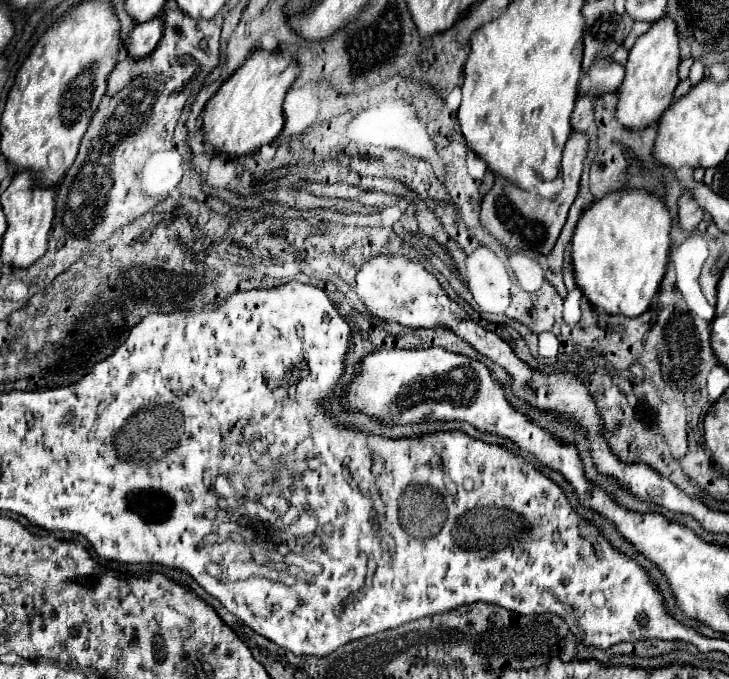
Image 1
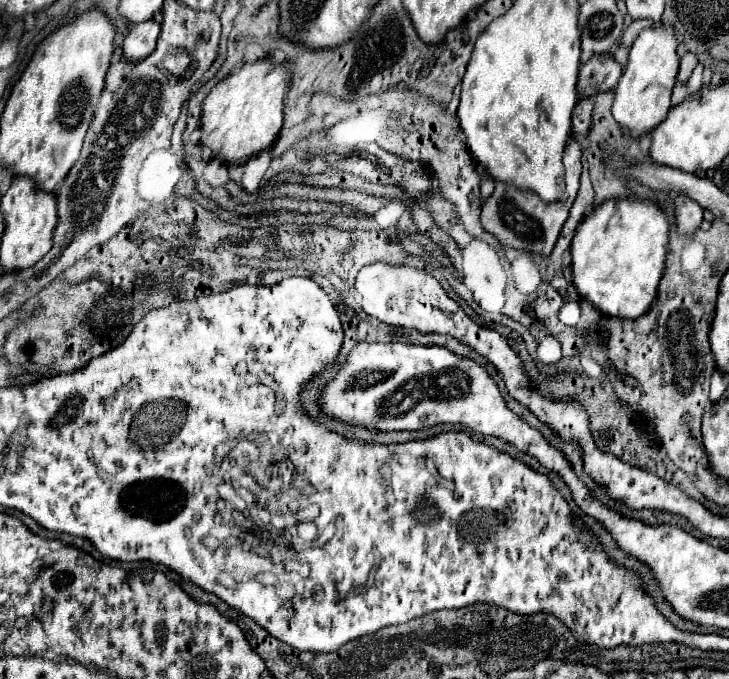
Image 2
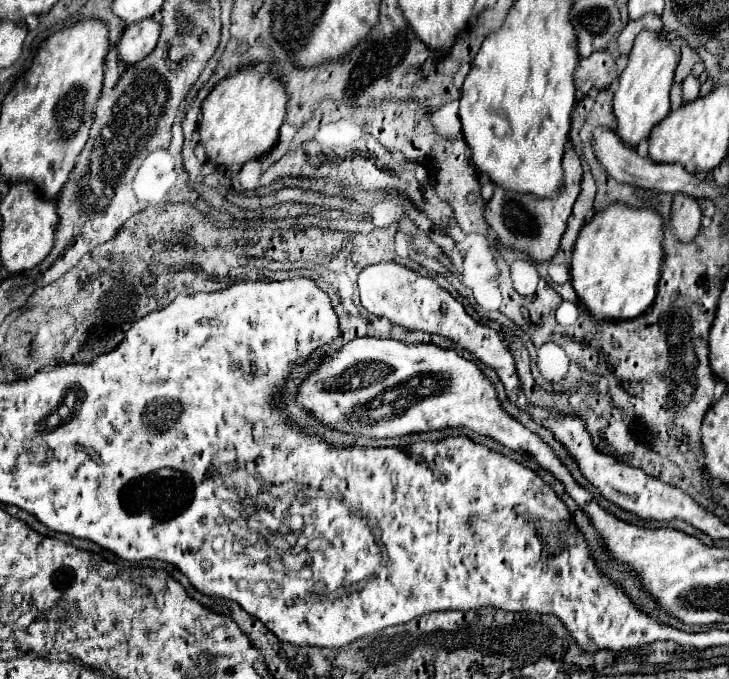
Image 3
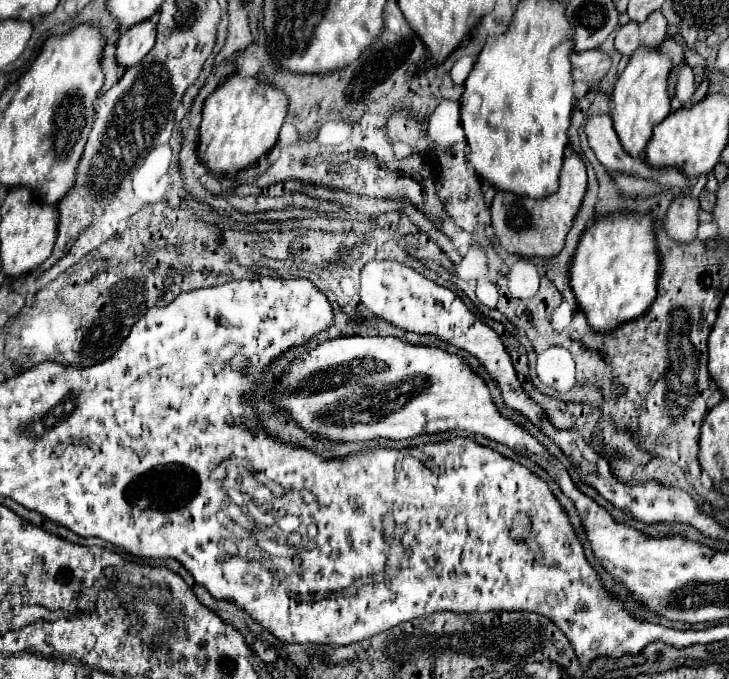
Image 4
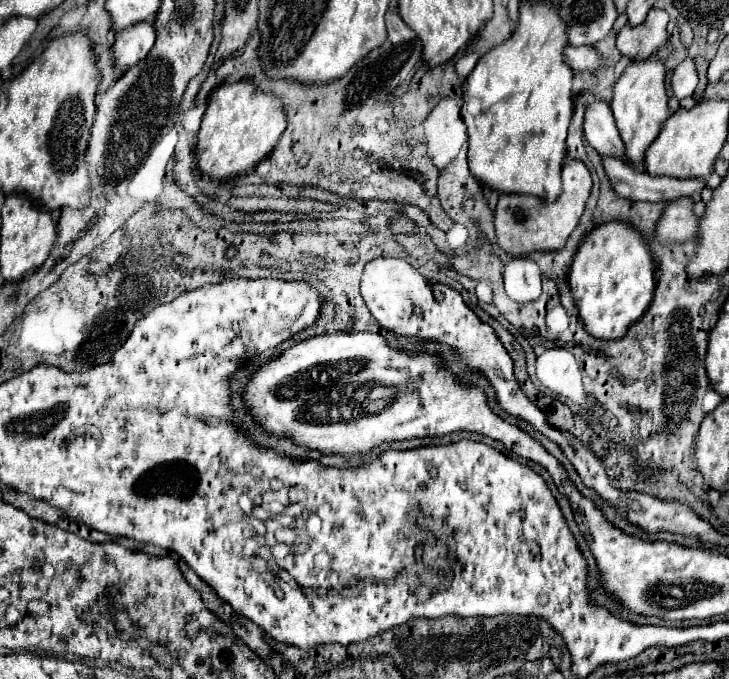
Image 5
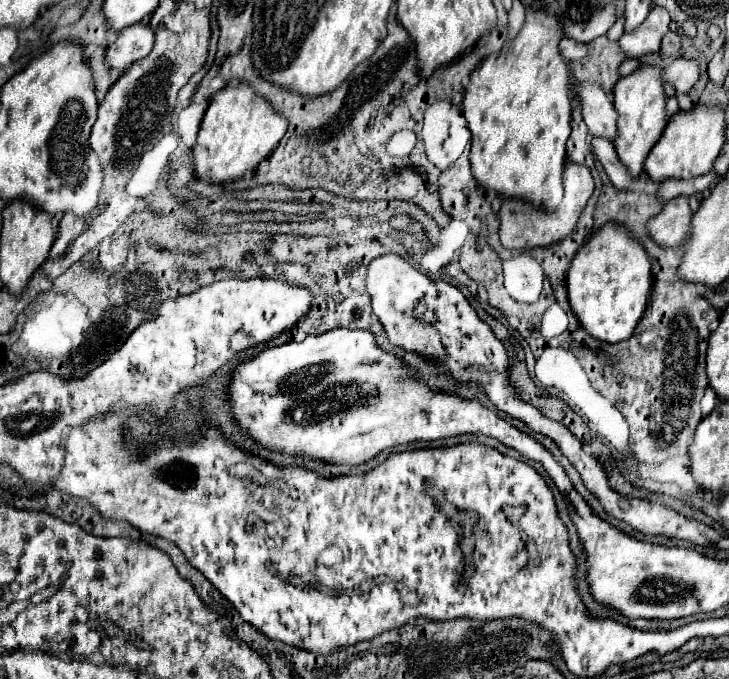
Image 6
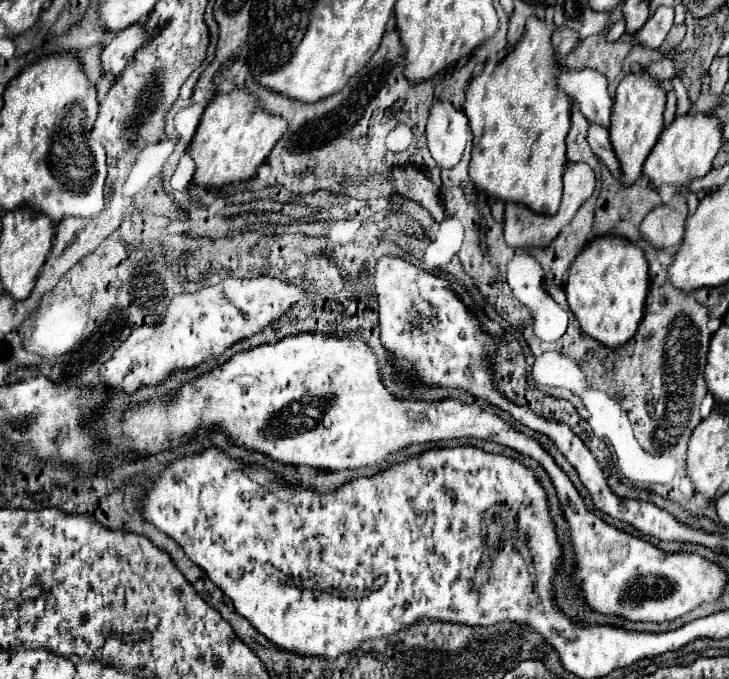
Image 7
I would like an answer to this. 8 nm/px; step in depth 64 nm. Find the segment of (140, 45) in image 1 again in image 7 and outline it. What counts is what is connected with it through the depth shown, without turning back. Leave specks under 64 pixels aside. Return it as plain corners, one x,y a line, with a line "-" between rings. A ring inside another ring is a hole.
134,24
122,32
118,32
110,44
104,46
100,60
102,60
102,70
106,74
122,74
128,60
136,54
138,48
142,48
148,40
146,30
140,24

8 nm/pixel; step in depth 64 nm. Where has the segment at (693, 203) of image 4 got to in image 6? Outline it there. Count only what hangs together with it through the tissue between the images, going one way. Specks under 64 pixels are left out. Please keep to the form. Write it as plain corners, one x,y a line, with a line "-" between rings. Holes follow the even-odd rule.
678,196
664,204
662,212
648,220
650,238
660,246
680,246
690,232
692,212
686,196

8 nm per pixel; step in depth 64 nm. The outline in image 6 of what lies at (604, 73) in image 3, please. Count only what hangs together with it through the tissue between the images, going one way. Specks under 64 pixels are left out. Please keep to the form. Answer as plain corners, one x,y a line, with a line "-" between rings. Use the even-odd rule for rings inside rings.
564,36
560,40
560,54
566,60
582,60
586,56
586,52
588,52
586,50
586,44
580,44
580,42
576,42
570,36

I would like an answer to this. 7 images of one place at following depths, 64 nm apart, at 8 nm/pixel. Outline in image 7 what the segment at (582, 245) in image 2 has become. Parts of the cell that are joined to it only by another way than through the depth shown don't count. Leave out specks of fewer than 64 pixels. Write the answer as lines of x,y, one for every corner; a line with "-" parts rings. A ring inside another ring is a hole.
604,236
592,240
572,262
564,292
582,332
604,346
618,348
636,334
644,316
648,286
648,262
644,252
624,238

